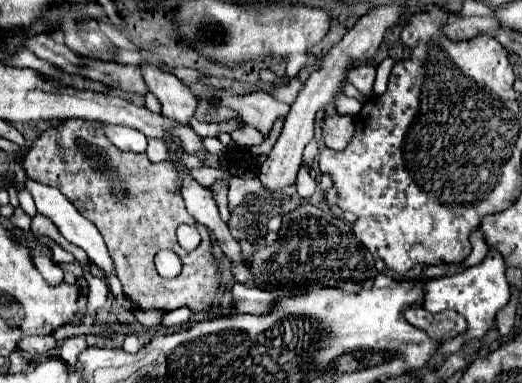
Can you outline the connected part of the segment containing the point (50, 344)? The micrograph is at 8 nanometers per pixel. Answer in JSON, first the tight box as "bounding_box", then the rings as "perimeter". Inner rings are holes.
{"bounding_box":[18,336,56,356],"perimeter":[[[30,336],[30,338],[24,338],[22,342],[18,342],[18,348],[28,352],[30,356],[44,354],[44,352],[52,350],[54,346],[56,346],[56,340],[52,336]]]}

